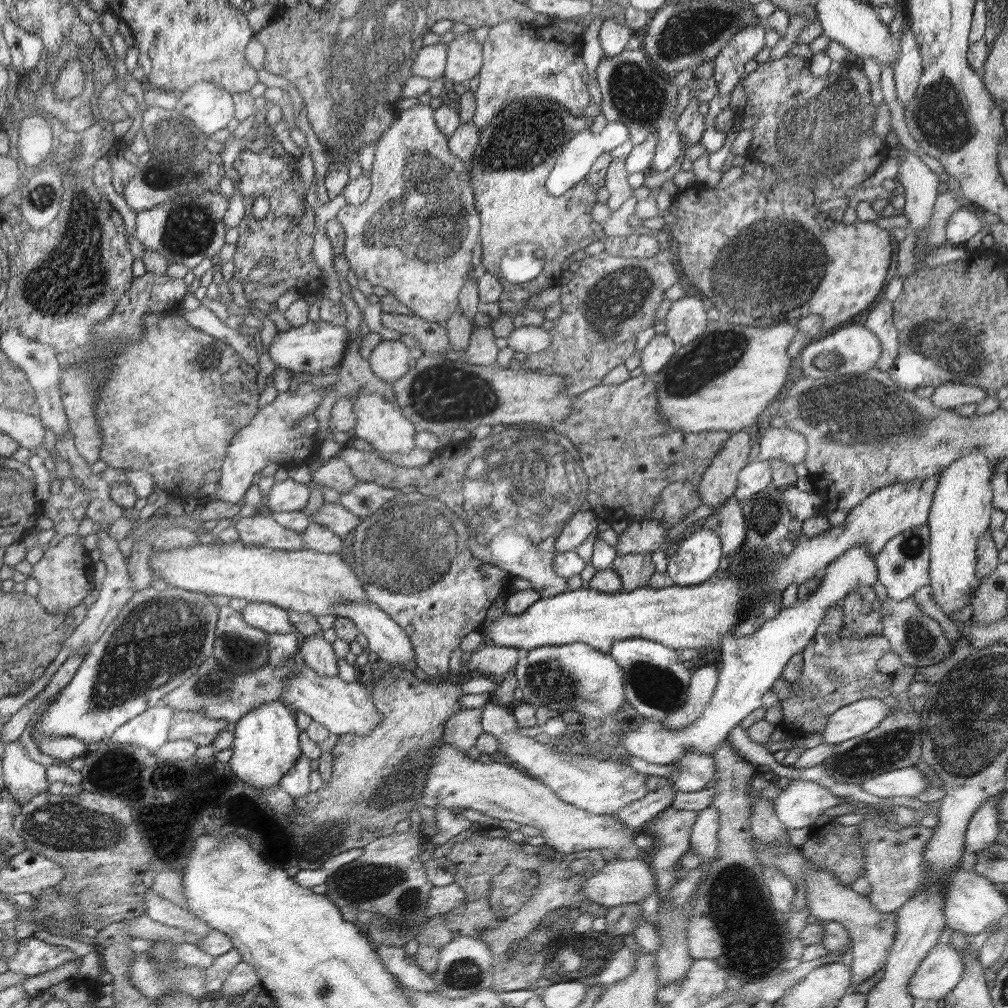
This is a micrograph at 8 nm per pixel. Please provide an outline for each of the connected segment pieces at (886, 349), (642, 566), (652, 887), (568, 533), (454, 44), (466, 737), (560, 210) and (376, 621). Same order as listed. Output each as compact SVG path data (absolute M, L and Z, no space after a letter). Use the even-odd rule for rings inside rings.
M885 298L876 304L876 308L868 314L864 322L866 328L872 330L882 342L883 353L876 367L887 373L893 367L902 347L900 328L894 325L893 318L893 304Z
M650 553L618 556L612 562L611 568L620 575L622 590L626 592L648 587L650 576L656 570L650 560Z
M643 859L617 860L606 863L597 874L588 876L584 881L584 894L595 904L607 907L620 907L622 904L637 904L646 897L656 895L656 876L652 865Z
M592 511L577 512L563 528L557 539L556 548L559 552L576 551L576 546L580 546L596 530L596 524L598 518L592 514Z
M471 32L461 33L447 44L447 63L445 66L445 79L453 83L470 81L478 76L482 66L482 46Z
M483 707L464 709L447 720L443 730L443 740L454 745L460 753L468 751L477 743L477 738L483 733L481 716Z
M523 98L511 102L495 116L493 122L480 128L469 173L475 188L476 208L483 219L481 264L505 284L497 302L506 317L518 314L532 296L536 297L555 286L566 272L564 261L569 256L576 256L576 252L589 244L604 240L604 223L594 221L590 211L595 204L600 204L598 190L605 186L605 176L608 176L608 167L613 161L610 152L602 153L577 186L562 196L550 196L544 188L544 182L567 141L583 129L590 129L595 121L592 117L586 118L572 116L563 106L551 100ZM530 240L545 250L543 273L527 285L506 284L502 276L504 256L512 252L512 245Z
M371 601L367 602L341 602L335 608L336 616L346 617L354 621L356 628L364 634L369 640L369 649L378 654L379 665L401 666L409 668L416 666L415 650L413 649L410 637L404 632L404 629L392 620L389 614L386 614L377 604Z

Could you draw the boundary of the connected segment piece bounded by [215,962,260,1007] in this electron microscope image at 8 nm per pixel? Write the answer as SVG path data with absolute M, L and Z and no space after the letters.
M247 962L238 963L234 970L224 981L222 988L215 996L215 1002L218 1007L235 1005L232 996L236 994L245 994L252 988L260 984L256 969Z

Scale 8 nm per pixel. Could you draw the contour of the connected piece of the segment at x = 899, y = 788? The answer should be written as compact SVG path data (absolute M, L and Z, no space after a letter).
M913 765L880 774L864 781L860 786L867 793L884 800L894 797L914 799L935 782L932 774L923 773Z

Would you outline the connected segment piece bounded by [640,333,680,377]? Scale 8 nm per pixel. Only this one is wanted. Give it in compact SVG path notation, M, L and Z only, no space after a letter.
M664 333L657 334L640 354L642 358L640 368L642 368L642 372L650 377L659 374L671 362L670 360L679 351L679 348Z

